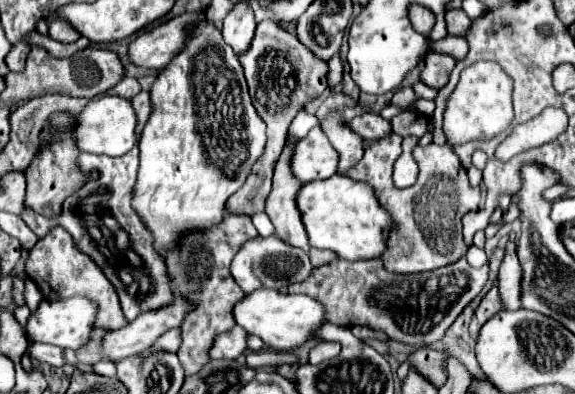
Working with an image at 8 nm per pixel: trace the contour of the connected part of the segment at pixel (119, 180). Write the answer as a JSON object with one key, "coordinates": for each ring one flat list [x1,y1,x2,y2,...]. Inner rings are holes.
{"coordinates":[[138,147,122,157,80,153,80,167,92,169,92,179,82,191,74,193,74,197,68,197,60,215,44,217,26,207,22,219,38,237,46,235,54,225,66,227,78,247,86,251,116,285,124,315,128,321,134,321,142,311,154,311,154,307,162,307,162,303,174,299,166,279,166,267,164,277,150,277,150,231,142,227,138,215,134,215,130,207,130,195,138,173]]}

